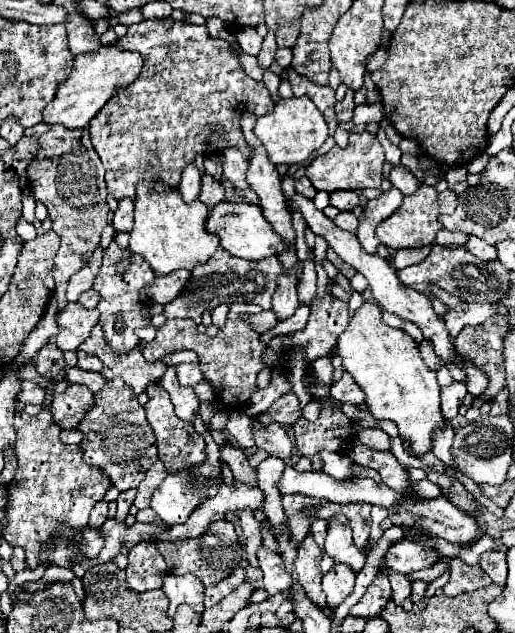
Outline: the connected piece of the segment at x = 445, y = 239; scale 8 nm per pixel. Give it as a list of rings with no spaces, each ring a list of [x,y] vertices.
[[[441,228],[437,238],[435,238],[435,244],[439,244],[439,246],[451,246],[451,244],[461,246],[465,240],[467,240],[465,234],[457,234],[457,232],[449,232],[449,230]]]

